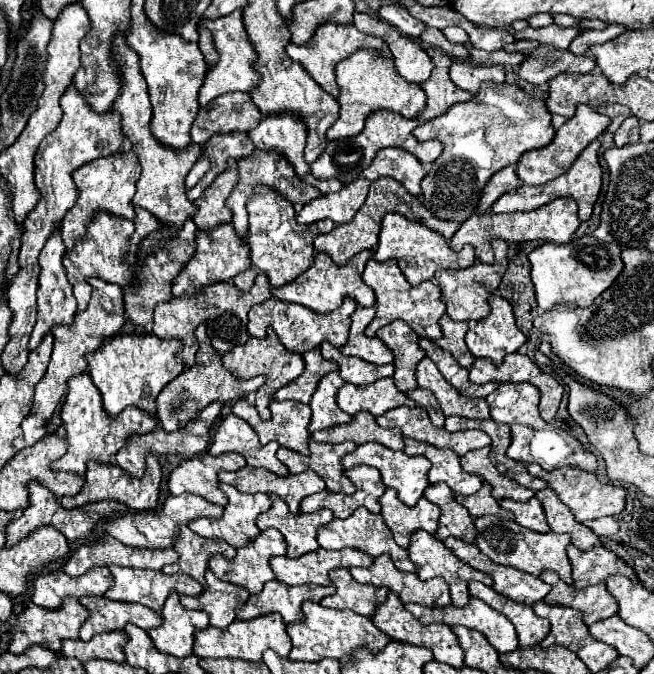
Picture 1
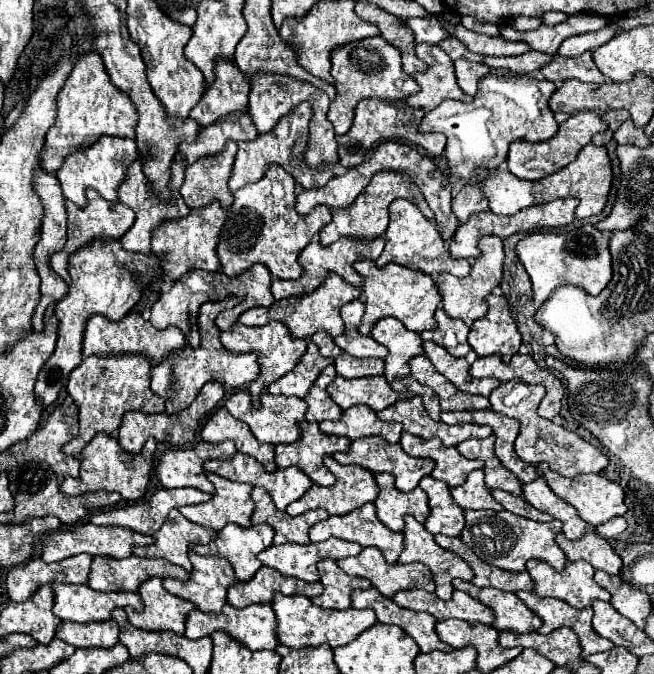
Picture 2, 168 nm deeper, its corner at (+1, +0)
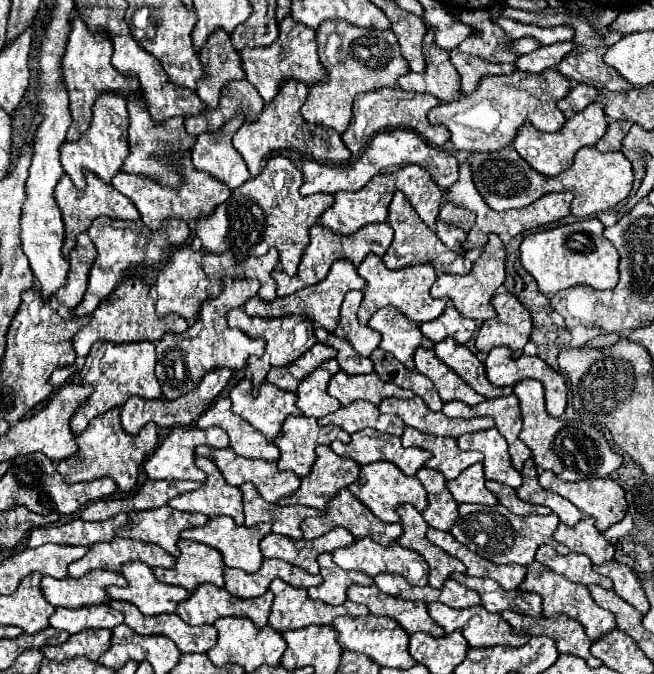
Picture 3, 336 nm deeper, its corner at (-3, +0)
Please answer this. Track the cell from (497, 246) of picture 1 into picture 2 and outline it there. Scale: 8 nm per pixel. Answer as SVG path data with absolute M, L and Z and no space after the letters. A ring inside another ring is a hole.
M485 236L479 240L479 250L481 256L473 262L471 272L467 278L457 278L453 274L439 274L437 278L437 288L439 294L443 298L443 308L449 316L465 320L465 322L475 322L479 318L483 318L487 314L487 304L485 304L485 296L491 294L491 290L495 286L499 286L501 276L503 276L503 240L497 236Z

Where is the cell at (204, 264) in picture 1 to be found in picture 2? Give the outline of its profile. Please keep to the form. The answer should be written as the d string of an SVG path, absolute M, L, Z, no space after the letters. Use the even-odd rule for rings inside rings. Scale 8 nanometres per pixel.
M213 200L209 206L203 206L201 210L193 210L189 212L189 216L181 218L181 220L173 220L173 222L163 222L161 228L157 228L157 232L153 232L153 252L155 254L165 254L165 262L163 262L163 280L165 284L171 284L175 280L179 280L183 274L187 274L193 268L201 268L207 272L217 272L219 270L219 256L217 256L217 240L219 240L219 232L225 224L225 212L219 206L217 200Z

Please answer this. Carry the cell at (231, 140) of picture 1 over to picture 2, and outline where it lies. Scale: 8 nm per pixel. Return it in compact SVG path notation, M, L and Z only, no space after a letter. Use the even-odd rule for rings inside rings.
M249 112L229 114L229 118L219 118L217 122L213 122L213 126L201 128L197 142L181 146L181 154L185 156L187 164L191 164L201 156L219 154L225 148L227 140L255 140L257 134L259 132L253 126Z

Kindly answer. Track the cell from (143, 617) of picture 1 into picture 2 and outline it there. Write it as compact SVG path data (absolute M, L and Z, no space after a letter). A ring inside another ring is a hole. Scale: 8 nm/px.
M53 582L53 614L61 620L73 622L99 622L109 620L111 610L133 606L141 610L137 592L97 592L87 584L61 584Z

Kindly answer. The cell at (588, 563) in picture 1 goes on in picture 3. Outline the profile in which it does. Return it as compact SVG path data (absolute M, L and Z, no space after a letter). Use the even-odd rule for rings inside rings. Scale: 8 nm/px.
M583 518L573 528L559 524L559 528L555 532L555 540L565 544L571 552L589 556L593 564L605 564L605 562L613 560L613 554L615 554L615 548L595 528L593 518Z

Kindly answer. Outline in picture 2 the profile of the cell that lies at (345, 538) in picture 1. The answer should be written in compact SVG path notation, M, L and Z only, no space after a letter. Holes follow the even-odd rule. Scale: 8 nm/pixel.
M373 502L363 504L343 516L329 516L327 520L313 524L309 530L311 542L323 542L331 536L357 544L363 542L361 546L375 546L391 564L397 562L403 548L403 534L393 532L379 522Z

